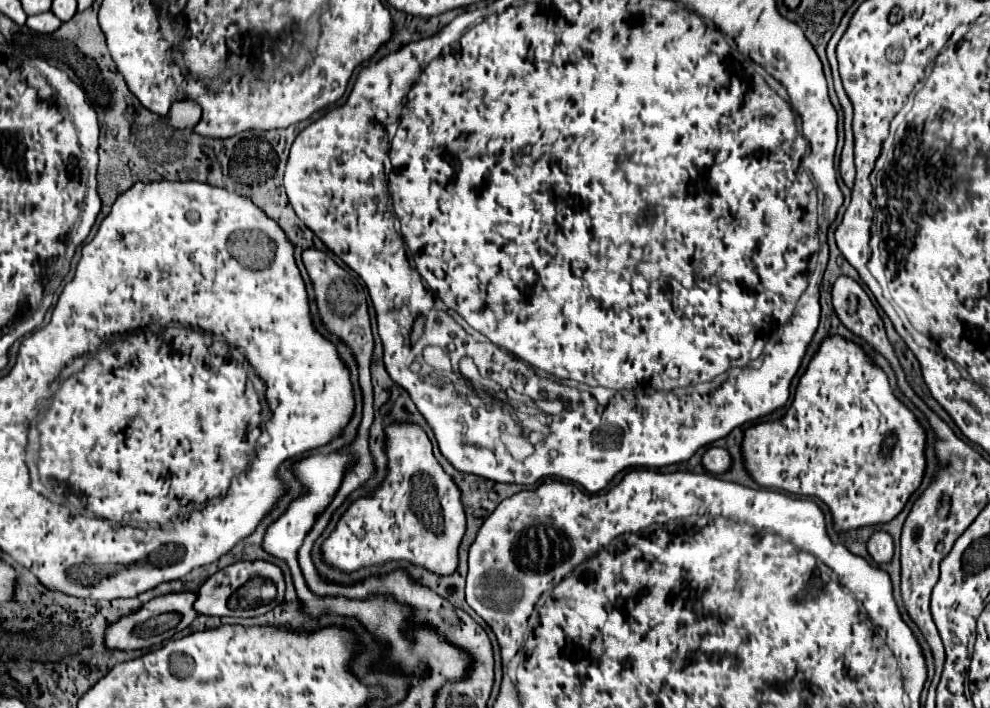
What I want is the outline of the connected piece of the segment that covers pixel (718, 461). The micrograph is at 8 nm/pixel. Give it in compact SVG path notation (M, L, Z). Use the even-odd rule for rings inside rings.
M710 448L704 454L704 468L712 474L724 474L732 468L732 456L726 448Z

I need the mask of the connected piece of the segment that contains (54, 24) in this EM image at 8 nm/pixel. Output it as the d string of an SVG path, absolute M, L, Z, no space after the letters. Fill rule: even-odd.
M52 10L42 12L42 14L28 16L28 20L26 20L26 26L28 26L28 28L32 28L32 30L36 30L36 32L46 32L46 34L58 30L60 24L62 24L62 22L56 18L56 14L54 14Z

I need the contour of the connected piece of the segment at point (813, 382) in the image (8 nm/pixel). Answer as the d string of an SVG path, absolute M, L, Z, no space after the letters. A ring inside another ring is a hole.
M830 336L822 342L800 378L786 416L744 432L742 452L746 458L746 470L760 486L796 496L814 496L828 504L838 532L892 520L904 508L910 494L920 486L926 466L922 426L916 422L914 414L894 398L886 374L864 356L860 346L840 336ZM890 436L894 438L894 446L890 452L882 452L882 444Z

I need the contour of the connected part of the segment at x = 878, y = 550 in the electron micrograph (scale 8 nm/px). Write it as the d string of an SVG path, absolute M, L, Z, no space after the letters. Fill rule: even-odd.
M876 530L872 532L870 540L868 540L868 552L870 556L882 564L882 562L888 562L892 558L892 552L894 552L894 544L892 544L892 536L886 532L886 530Z

